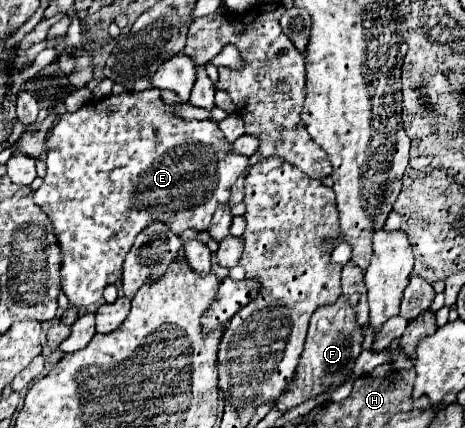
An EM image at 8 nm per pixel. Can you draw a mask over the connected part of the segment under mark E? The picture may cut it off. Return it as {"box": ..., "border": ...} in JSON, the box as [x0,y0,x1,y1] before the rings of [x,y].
{"box":[34,88,248,308],"border":[[[150,88],[150,90],[142,90],[142,92],[124,92],[124,94],[118,94],[118,96],[110,94],[110,96],[86,102],[80,110],[76,110],[72,114],[64,112],[58,118],[56,126],[52,128],[52,132],[46,140],[46,166],[48,166],[48,174],[46,174],[42,186],[34,192],[34,202],[48,214],[48,218],[54,224],[56,240],[58,240],[60,250],[62,250],[62,270],[60,270],[62,290],[68,296],[70,304],[80,308],[80,306],[90,306],[90,304],[96,304],[98,300],[102,300],[102,290],[108,284],[116,284],[120,280],[124,256],[132,248],[132,244],[134,244],[136,236],[142,232],[142,228],[148,228],[154,222],[164,222],[174,234],[182,234],[188,228],[192,228],[196,232],[208,230],[216,208],[228,204],[230,188],[238,180],[238,176],[244,172],[244,168],[248,166],[248,158],[234,152],[232,144],[224,138],[224,134],[222,134],[222,130],[218,128],[216,122],[210,122],[210,120],[184,120],[184,118],[176,116],[174,110],[160,100],[160,90]]]}

